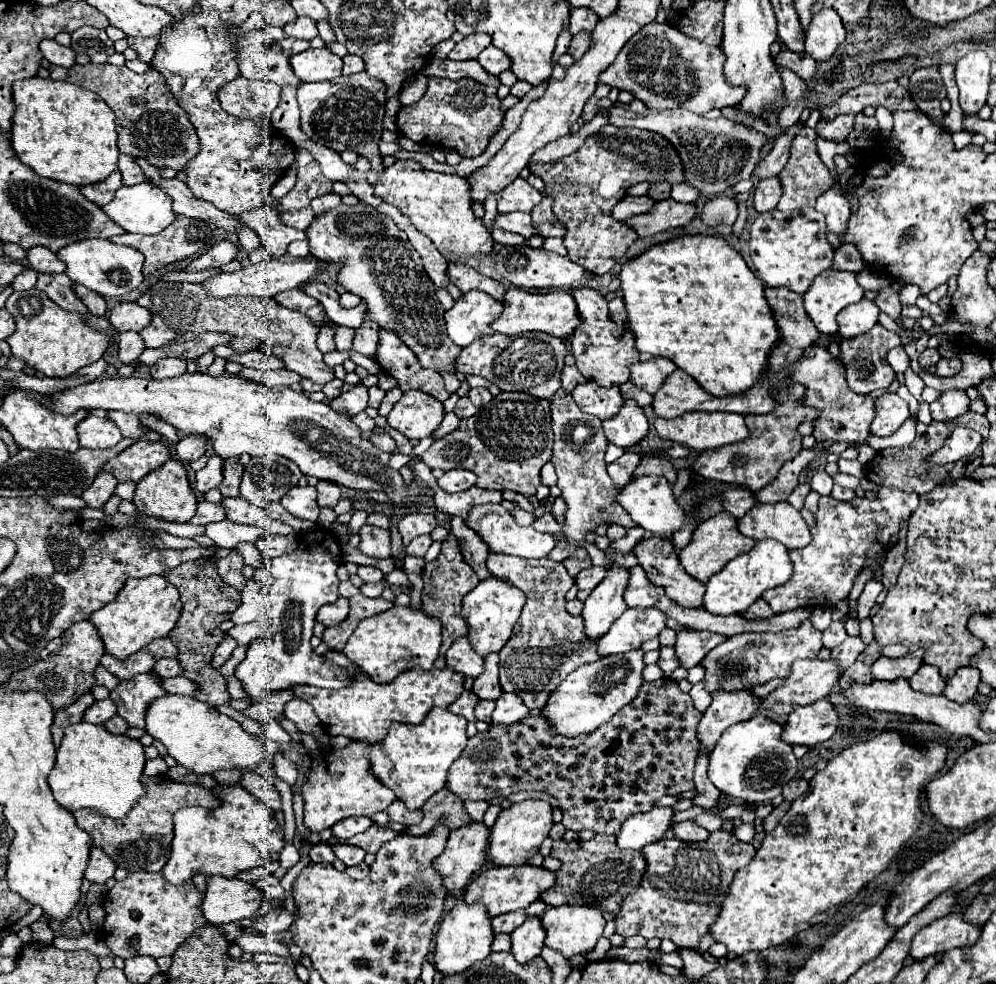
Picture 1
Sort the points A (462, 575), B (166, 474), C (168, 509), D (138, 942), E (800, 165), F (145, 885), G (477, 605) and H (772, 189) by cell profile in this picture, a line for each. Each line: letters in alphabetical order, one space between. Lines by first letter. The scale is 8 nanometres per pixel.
A
B C
D F
E
G
H

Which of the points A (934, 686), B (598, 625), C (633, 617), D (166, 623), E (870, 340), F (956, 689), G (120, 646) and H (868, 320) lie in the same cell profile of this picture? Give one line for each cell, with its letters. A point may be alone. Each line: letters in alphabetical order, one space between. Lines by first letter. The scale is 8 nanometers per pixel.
A
B
C
D G
E
F
H

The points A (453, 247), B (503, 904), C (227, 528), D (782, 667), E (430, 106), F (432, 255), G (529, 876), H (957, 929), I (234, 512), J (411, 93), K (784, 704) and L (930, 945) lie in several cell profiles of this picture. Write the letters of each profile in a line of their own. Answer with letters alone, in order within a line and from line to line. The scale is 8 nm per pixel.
A
B G
C
D
E
F
H L
I
J
K

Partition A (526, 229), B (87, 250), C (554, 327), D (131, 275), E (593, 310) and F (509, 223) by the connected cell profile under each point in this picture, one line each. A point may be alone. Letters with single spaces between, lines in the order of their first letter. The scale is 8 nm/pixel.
A F
B D
C
E

